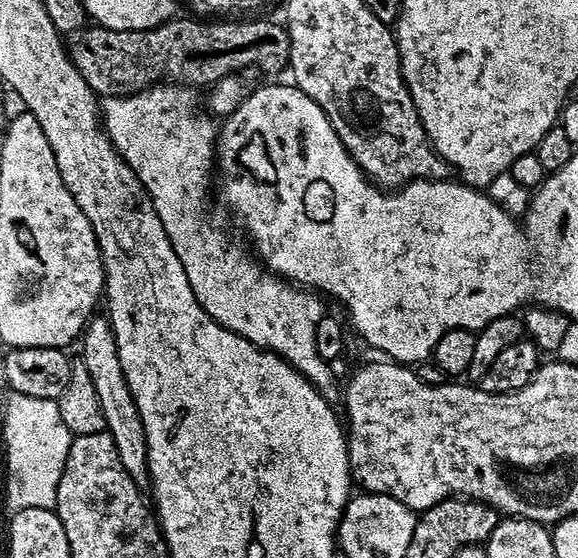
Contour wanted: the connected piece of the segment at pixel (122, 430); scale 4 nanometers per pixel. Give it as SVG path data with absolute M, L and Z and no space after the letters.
M96 315L89 320L84 327L79 345L79 360L84 363L98 393L98 402L102 405L102 415L105 417L104 428L110 439L114 439L118 459L122 462L122 467L126 467L126 475L134 479L140 490L151 490L152 476L148 470L146 427L142 427L142 415L138 415L138 403L134 403L134 395L130 395L130 383L126 383L126 375L122 375L122 363L118 359L118 343L114 339L112 322L107 316Z

